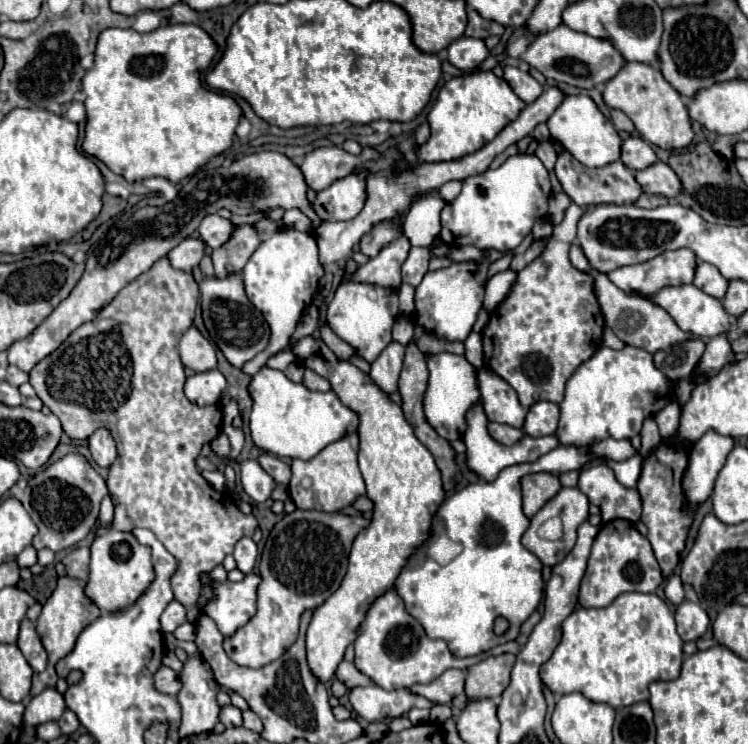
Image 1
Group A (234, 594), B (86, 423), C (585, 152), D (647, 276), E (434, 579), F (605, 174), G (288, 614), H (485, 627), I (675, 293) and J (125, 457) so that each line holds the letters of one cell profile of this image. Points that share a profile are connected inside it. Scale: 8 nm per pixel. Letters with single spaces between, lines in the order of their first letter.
A
B J
C
D
E H
F
G
I

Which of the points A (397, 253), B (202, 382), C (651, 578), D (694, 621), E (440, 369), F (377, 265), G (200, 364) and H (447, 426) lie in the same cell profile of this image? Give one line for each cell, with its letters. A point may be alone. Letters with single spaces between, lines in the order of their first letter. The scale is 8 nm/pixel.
A F
B
C
D
E H
G

